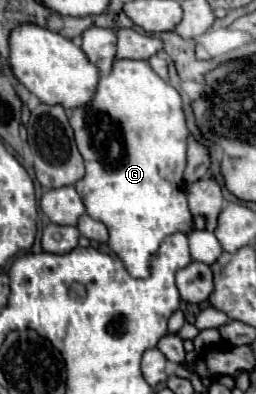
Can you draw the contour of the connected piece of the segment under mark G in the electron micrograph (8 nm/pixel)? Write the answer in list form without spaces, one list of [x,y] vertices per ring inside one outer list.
[[[116,61],[114,63],[114,69],[110,75],[106,77],[100,77],[100,83],[96,87],[96,95],[94,95],[94,101],[86,107],[80,107],[80,109],[74,109],[72,115],[70,115],[70,125],[74,129],[74,139],[76,139],[76,145],[78,145],[78,151],[82,153],[84,157],[84,165],[86,165],[86,175],[76,183],[76,191],[80,193],[82,201],[84,201],[84,207],[86,207],[86,213],[96,219],[96,221],[102,221],[106,227],[108,227],[108,245],[110,249],[124,261],[128,273],[136,279],[146,279],[148,277],[148,263],[152,259],[152,255],[158,251],[160,243],[164,237],[172,235],[172,233],[186,233],[192,229],[192,215],[188,211],[188,203],[186,199],[180,195],[184,191],[184,183],[182,183],[182,173],[184,173],[184,167],[186,167],[186,137],[188,137],[188,127],[186,127],[186,115],[184,115],[184,109],[182,109],[182,97],[180,93],[170,85],[166,83],[164,79],[160,79],[154,69],[148,65],[148,61]]]

